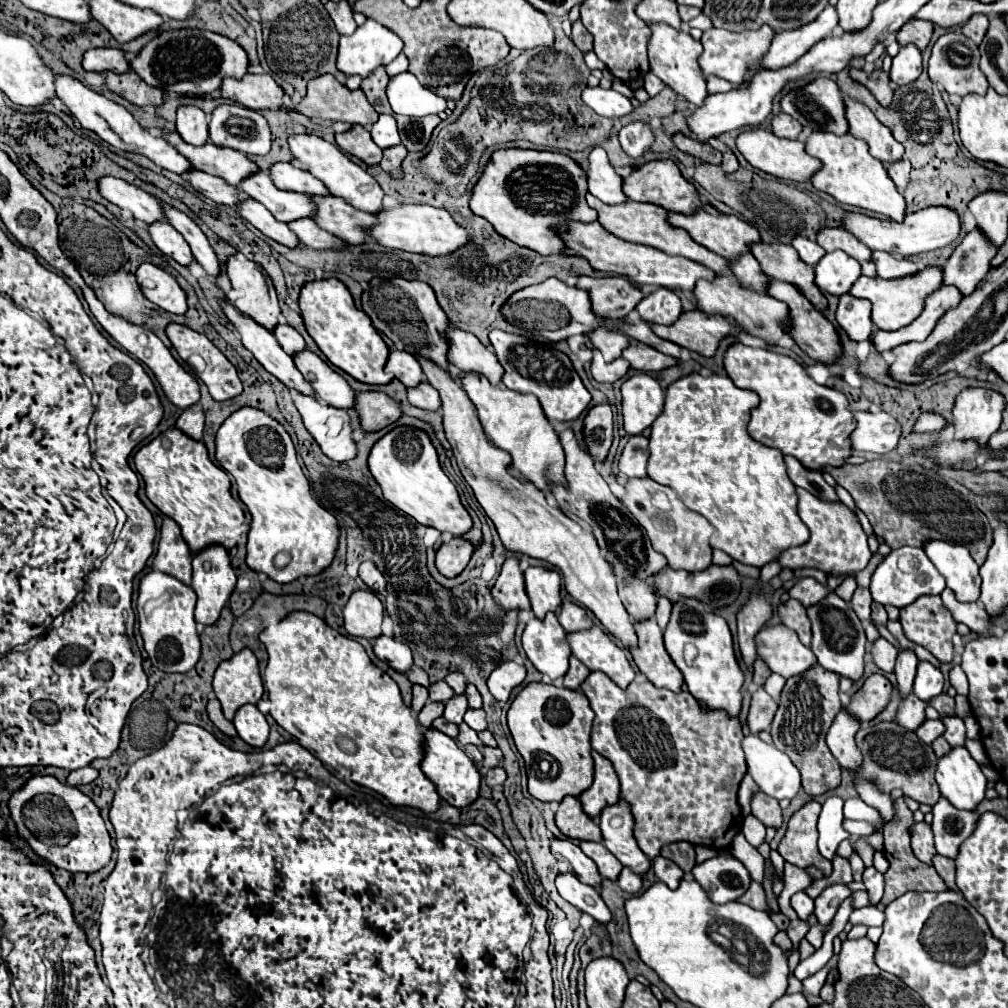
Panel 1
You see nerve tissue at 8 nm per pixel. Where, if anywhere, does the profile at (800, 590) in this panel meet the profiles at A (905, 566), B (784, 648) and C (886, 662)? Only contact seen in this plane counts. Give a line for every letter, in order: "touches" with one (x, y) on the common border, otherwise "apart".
A: apart
B: apart
C: apart

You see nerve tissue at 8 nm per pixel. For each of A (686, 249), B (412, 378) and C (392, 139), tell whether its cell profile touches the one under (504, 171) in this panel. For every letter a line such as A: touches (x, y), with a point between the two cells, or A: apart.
A: touches (591, 206)
B: apart
C: apart

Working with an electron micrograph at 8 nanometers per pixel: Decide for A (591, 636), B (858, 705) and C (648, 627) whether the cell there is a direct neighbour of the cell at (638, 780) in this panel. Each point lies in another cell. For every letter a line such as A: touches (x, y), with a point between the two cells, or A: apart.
A: touches (612, 679)
B: apart
C: touches (663, 687)

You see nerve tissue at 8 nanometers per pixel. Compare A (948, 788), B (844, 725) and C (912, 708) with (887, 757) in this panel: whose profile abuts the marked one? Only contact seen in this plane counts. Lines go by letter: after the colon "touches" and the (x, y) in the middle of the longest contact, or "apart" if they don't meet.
A: touches (935, 778)
B: touches (858, 748)
C: touches (903, 726)

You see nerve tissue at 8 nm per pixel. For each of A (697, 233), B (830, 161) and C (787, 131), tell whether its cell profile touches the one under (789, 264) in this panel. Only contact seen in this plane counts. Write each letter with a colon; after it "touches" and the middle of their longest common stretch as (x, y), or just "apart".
A: touches (754, 243)
B: apart
C: apart

